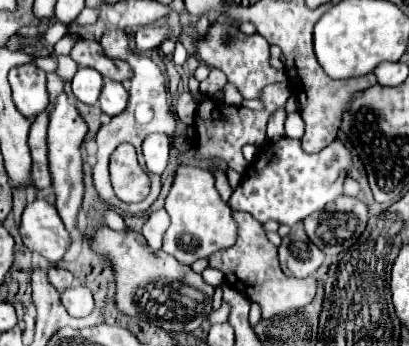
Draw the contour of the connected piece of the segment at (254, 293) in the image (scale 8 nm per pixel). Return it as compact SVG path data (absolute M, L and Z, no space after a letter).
M234 212L232 214L238 224L238 240L234 248L220 250L210 256L210 266L220 270L226 278L226 284L236 288L240 294L244 294L250 302L258 302L262 308L262 318L272 318L276 314L295 311L308 305L314 298L317 290L317 281L310 278L288 278L278 262L276 246L272 246L264 234L264 228L258 220L254 220L246 212Z

